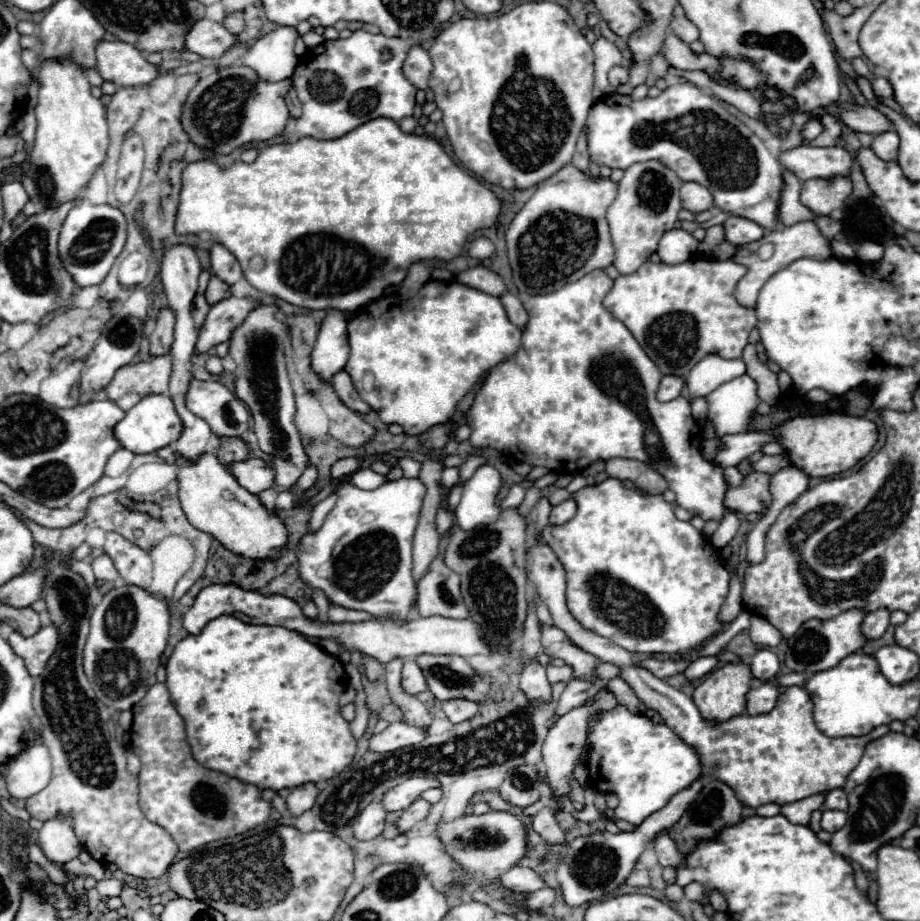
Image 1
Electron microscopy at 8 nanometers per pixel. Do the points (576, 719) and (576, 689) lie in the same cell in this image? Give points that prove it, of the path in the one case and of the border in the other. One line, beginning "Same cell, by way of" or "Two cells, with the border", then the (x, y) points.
Two cells, with the border (559, 717), (563, 716), (563, 714), (567, 714), (567, 712), (570, 712), (571, 710), (581, 707), (582, 705), (588, 704)

